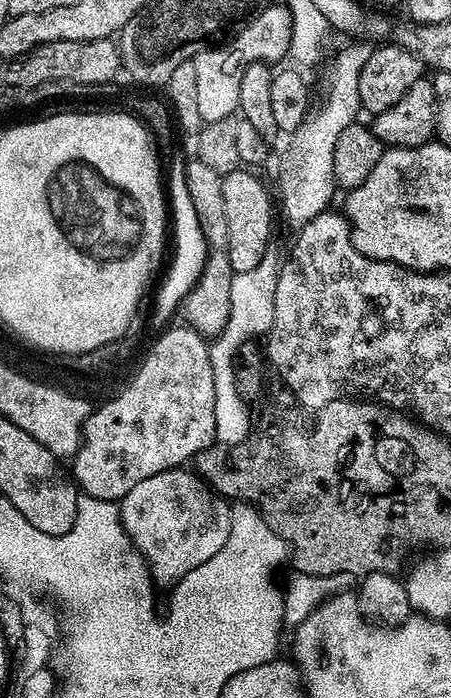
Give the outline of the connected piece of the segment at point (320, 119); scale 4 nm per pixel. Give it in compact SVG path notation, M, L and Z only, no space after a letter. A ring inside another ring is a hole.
M348 42L348 45L336 56L336 61L332 64L332 77L328 80L328 89L325 90L325 100L320 105L315 105L314 111L304 121L297 132L291 133L288 144L288 153L284 156L284 161L280 164L280 200L278 196L278 208L284 211L284 220L288 224L303 226L315 218L318 214L329 211L332 195L338 192L338 185L334 178L334 146L338 143L338 134L346 130L346 126L357 123L362 109L358 98L358 78L360 68L366 66L366 61L370 59L373 45L368 42Z

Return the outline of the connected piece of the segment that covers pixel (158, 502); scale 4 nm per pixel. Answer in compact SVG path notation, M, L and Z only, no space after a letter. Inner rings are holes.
M181 466L171 468L154 478L138 482L130 494L119 501L120 521L128 537L132 539L133 549L148 563L147 571L157 585L175 586L186 574L198 570L202 562L214 558L230 538L233 505L224 497L216 495L195 471Z

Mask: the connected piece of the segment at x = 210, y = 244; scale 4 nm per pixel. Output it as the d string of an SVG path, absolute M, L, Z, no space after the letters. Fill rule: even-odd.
M192 158L185 166L186 187L193 199L195 213L198 214L198 223L205 235L208 257L205 259L205 268L198 278L197 284L186 294L182 313L187 327L200 333L205 338L215 338L224 329L230 316L230 282L234 275L230 266L230 229L226 227L226 202L222 198L222 182L224 177L218 170L206 166L199 158Z

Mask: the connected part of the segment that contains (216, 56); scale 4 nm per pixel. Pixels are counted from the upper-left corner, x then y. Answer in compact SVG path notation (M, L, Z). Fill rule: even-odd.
M272 2L227 42L209 46L198 53L194 58L194 70L198 70L198 111L205 124L218 122L239 109L238 92L244 69L249 64L285 59L288 56L291 33L292 19L287 7L283 3Z

